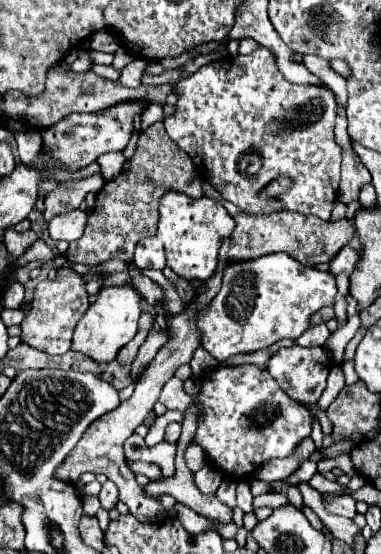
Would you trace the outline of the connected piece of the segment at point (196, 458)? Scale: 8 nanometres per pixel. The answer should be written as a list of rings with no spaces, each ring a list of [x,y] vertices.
[[[189,443],[187,451],[185,451],[185,463],[187,463],[187,467],[189,467],[193,473],[207,465],[205,453],[203,453],[203,449],[201,449],[197,443]]]

